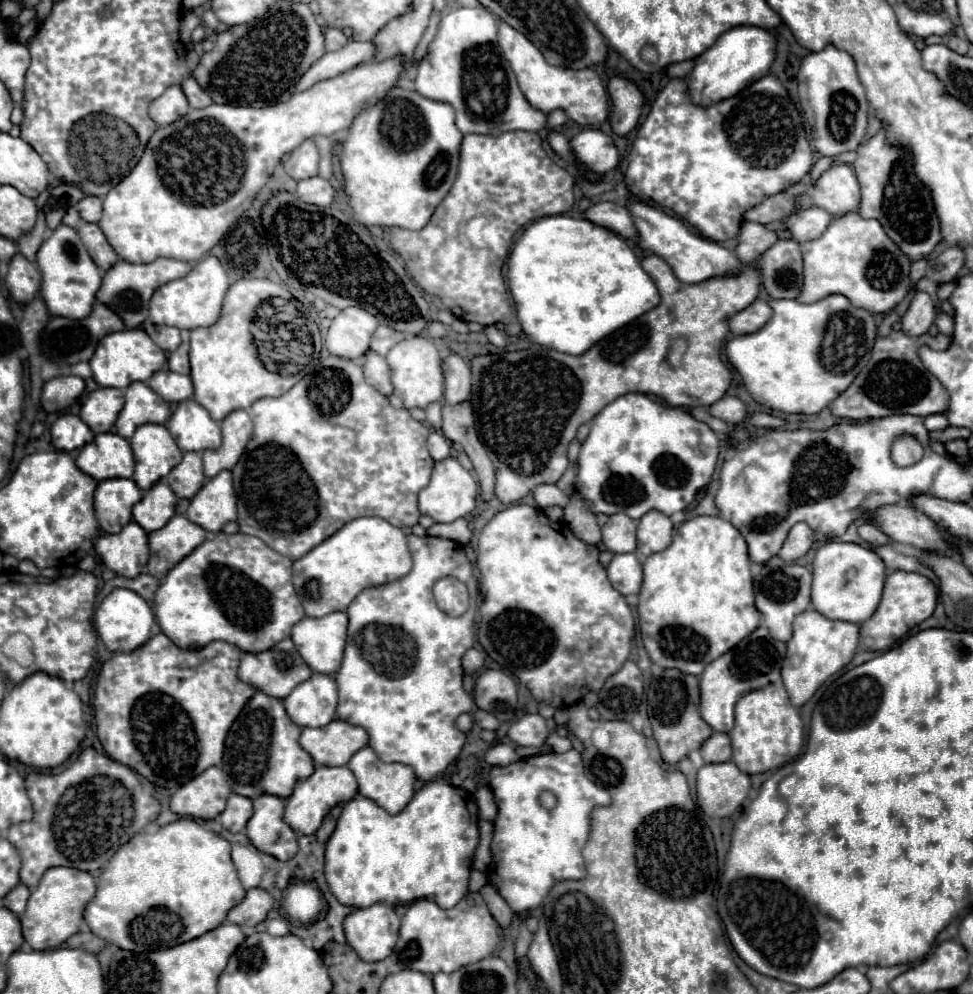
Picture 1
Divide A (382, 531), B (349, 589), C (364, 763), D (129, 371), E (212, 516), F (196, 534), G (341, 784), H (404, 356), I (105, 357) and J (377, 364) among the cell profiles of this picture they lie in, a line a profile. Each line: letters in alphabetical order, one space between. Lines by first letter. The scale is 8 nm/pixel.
A B
C
D I
E
F
G
H
J

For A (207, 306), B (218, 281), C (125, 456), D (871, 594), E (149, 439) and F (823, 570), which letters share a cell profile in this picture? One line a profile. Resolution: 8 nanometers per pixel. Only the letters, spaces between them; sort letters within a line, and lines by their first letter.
A B
C
D F
E

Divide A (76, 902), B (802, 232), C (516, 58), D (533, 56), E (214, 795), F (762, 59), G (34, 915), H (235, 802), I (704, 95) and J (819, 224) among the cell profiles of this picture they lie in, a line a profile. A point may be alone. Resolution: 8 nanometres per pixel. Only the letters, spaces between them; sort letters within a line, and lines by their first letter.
A G
B J
C D
E
F I
H

